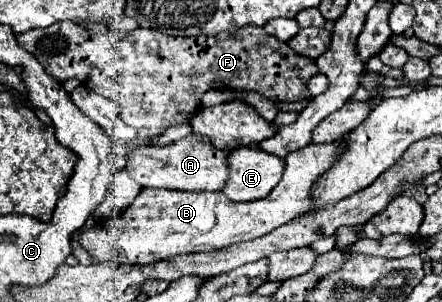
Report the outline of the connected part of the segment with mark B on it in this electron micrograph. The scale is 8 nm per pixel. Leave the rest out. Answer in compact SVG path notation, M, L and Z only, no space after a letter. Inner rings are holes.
M334 141L326 145L308 145L302 151L290 153L286 157L286 171L282 181L266 199L260 201L236 203L230 201L224 193L204 191L144 191L132 205L128 205L126 219L116 217L112 223L104 223L104 231L96 231L96 227L84 231L80 235L80 245L90 253L94 263L114 261L128 265L148 265L170 259L174 255L216 251L240 241L256 239L310 211L314 183L338 161L338 157L344 153L344 147L344 141Z

